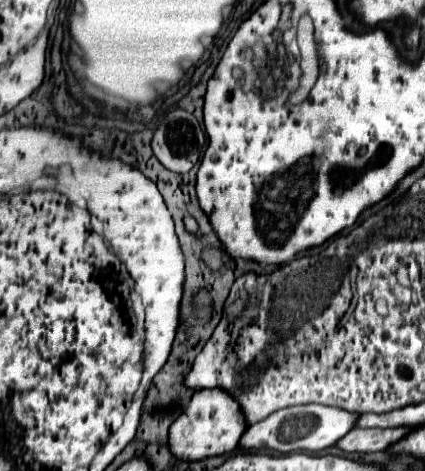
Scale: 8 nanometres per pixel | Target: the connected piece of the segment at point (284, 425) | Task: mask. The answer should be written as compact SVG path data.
M308 404L308 406L290 406L272 412L268 418L256 422L250 426L244 436L240 438L238 450L250 452L250 450L268 450L276 454L292 454L292 452L318 452L324 448L330 448L336 440L340 440L346 432L354 428L358 414L320 406L320 404Z

